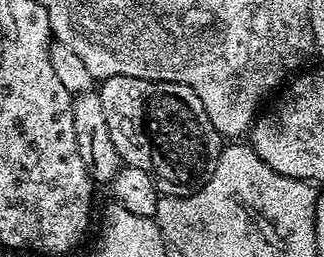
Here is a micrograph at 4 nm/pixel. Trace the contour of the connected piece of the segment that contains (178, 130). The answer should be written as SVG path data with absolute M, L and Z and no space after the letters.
M110 77L98 86L97 92L105 106L105 119L109 122L109 135L113 135L113 147L117 147L117 155L123 165L149 171L155 186L165 197L188 197L205 187L205 183L209 183L225 141L213 127L207 108L201 103L201 99L197 99L192 89L181 83L168 81Z

